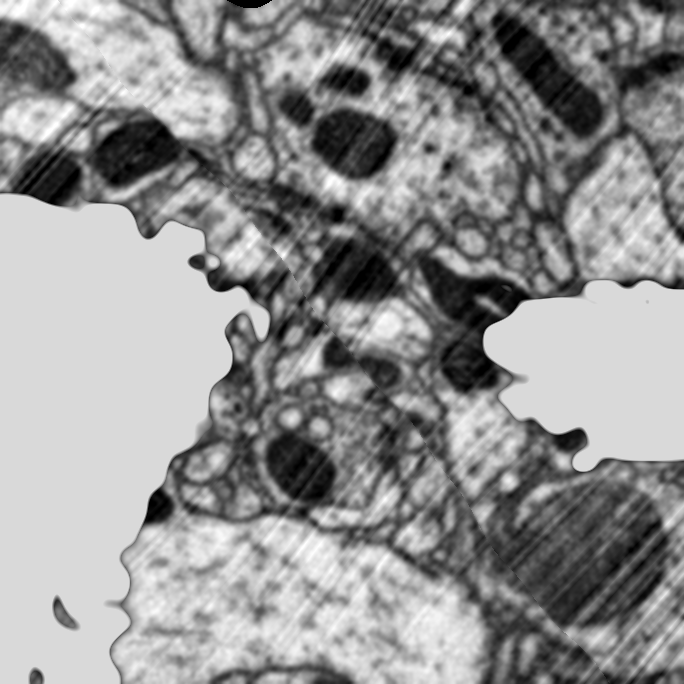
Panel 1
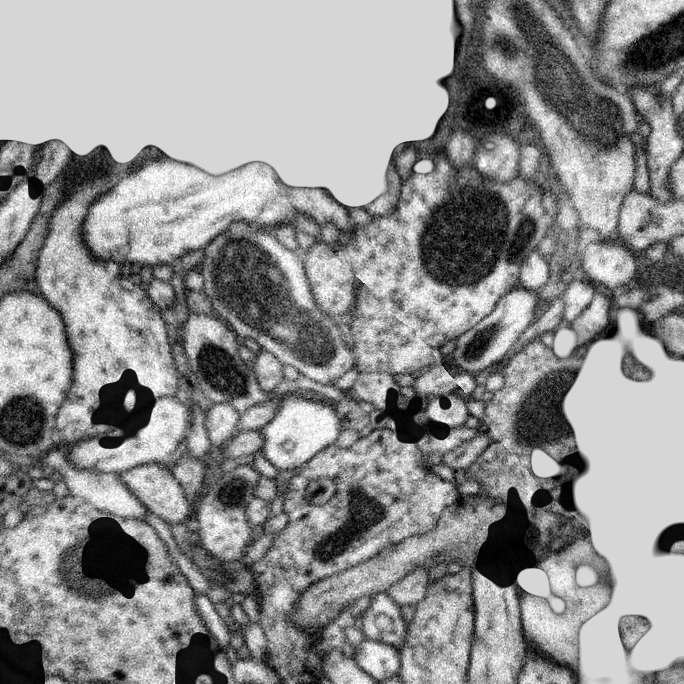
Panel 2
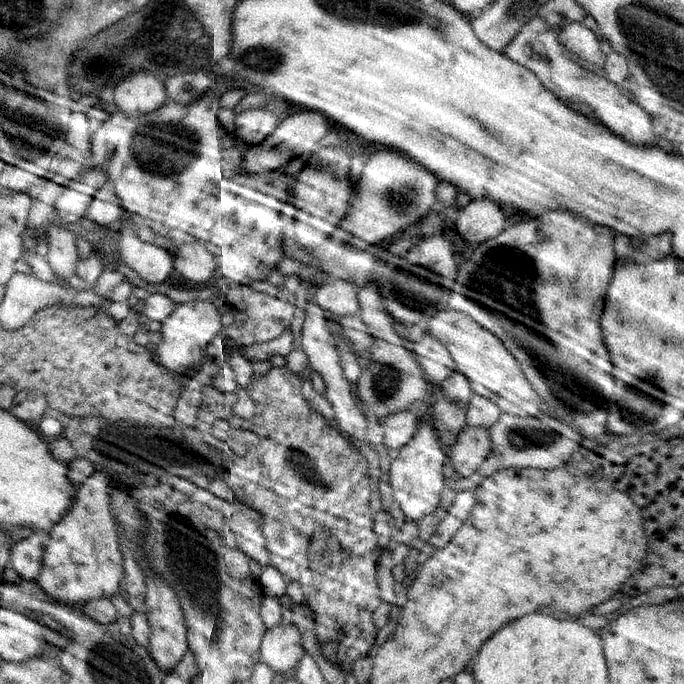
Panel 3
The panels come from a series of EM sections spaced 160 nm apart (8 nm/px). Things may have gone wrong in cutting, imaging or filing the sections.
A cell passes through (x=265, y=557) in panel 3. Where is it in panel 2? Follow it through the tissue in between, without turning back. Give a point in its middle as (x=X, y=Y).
(x=411, y=589)

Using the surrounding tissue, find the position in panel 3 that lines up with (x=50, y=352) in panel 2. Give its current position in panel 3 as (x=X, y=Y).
(x=615, y=302)

